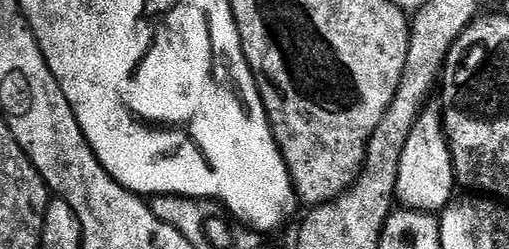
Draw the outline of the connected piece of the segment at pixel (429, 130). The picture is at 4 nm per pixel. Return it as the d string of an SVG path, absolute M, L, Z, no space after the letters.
M431 110L421 112L417 125L419 128L414 126L405 148L401 151L395 200L402 209L439 214L451 203L457 192L453 166L446 144L439 144L441 132L435 132L435 124L431 124Z

